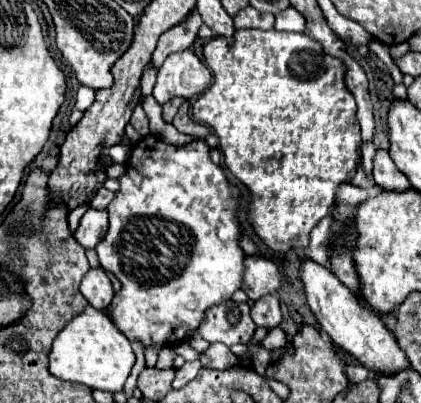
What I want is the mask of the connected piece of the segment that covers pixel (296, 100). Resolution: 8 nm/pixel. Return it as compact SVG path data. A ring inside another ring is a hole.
M236 30L234 34L234 44L226 44L226 38L214 36L204 44L204 60L206 66L214 74L214 84L192 104L192 118L208 128L214 130L214 134L220 138L220 150L224 154L224 162L228 170L252 192L252 202L250 202L250 222L256 230L256 234L276 252L286 252L290 248L298 246L308 246L308 236L310 230L326 216L330 214L334 200L336 200L336 190L348 182L350 174L358 166L358 148L362 142L360 136L360 124L356 118L356 102L354 94L348 90L344 76L346 76L346 66L340 58L330 56L324 52L322 44L310 38L308 34L296 34L296 32L280 32L280 30Z

